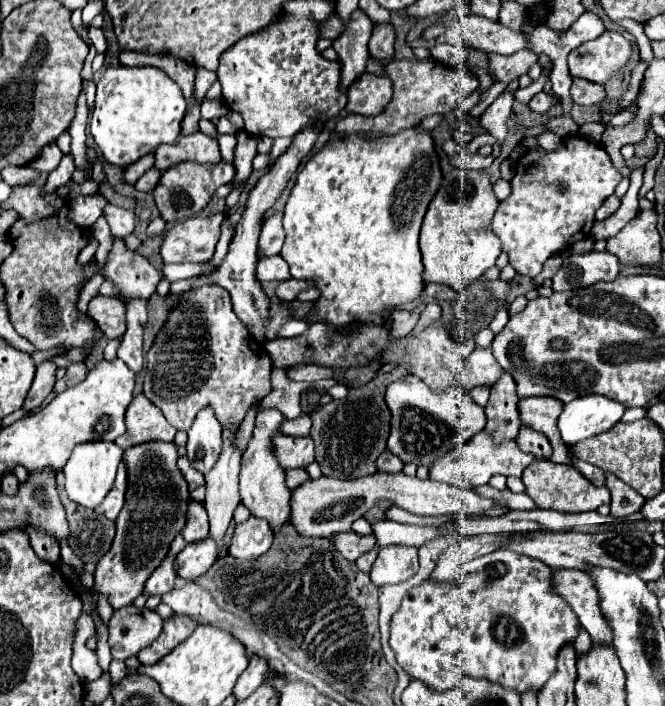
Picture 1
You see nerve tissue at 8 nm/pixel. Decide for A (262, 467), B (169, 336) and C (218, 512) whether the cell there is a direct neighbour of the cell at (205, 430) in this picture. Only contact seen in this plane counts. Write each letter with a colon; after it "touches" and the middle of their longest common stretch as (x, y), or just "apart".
A: apart
B: touches (212, 414)
C: touches (219, 454)

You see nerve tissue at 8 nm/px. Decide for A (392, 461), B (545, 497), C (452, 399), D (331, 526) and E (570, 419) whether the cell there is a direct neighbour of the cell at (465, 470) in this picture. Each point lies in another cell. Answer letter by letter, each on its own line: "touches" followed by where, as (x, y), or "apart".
A: apart
B: touches (525, 468)
C: touches (456, 447)
D: touches (450, 484)
E: apart

